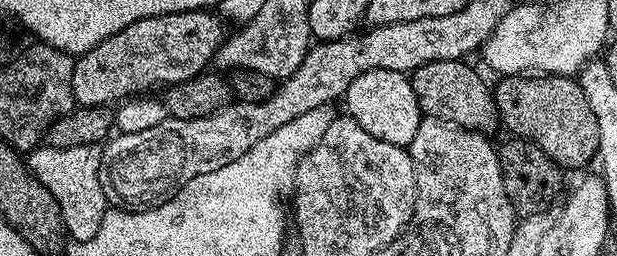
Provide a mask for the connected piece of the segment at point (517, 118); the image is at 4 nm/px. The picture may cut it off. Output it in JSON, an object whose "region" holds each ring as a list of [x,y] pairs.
{"region":[[[516,75],[505,76],[500,82],[494,88],[498,120],[512,131],[509,133],[513,137],[529,140],[564,170],[584,168],[591,160],[593,163],[597,159],[600,150],[598,118],[594,118],[594,110],[590,102],[586,102],[586,94],[582,94],[579,79],[571,75]]]}

